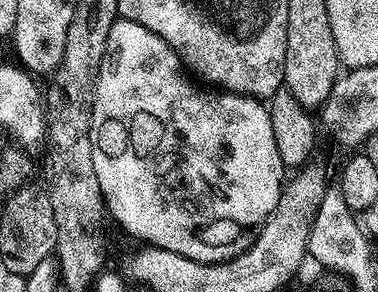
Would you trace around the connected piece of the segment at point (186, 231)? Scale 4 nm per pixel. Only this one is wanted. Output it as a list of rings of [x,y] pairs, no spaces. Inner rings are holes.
[[[123,18],[116,19],[110,30],[110,38],[106,42],[106,54],[102,58],[102,66],[96,79],[96,97],[92,111],[94,174],[98,174],[98,186],[104,195],[107,215],[111,219],[113,216],[134,239],[140,240],[136,242],[147,242],[154,248],[174,250],[174,254],[182,254],[186,258],[200,256],[200,262],[203,264],[221,264],[220,256],[228,257],[228,252],[242,254],[246,251],[244,244],[240,244],[240,248],[236,248],[236,240],[216,240],[216,244],[212,244],[212,236],[192,236],[192,228],[204,228],[204,224],[208,224],[208,220],[216,220],[216,216],[228,216],[228,221],[240,220],[240,225],[252,225],[252,220],[259,220],[263,224],[260,216],[266,216],[264,212],[270,214],[268,208],[274,210],[274,206],[278,206],[280,189],[286,180],[286,169],[282,158],[278,158],[278,146],[274,146],[274,130],[268,132],[270,122],[268,109],[259,99],[253,104],[248,104],[250,96],[238,96],[235,92],[224,91],[224,100],[204,100],[204,96],[196,100],[197,85],[185,75],[185,72],[186,69],[180,57],[176,55],[176,51],[162,38],[158,38],[158,34],[146,30],[146,26],[138,26],[138,22],[130,22]],[[220,152],[224,152],[224,160],[216,160]]]

